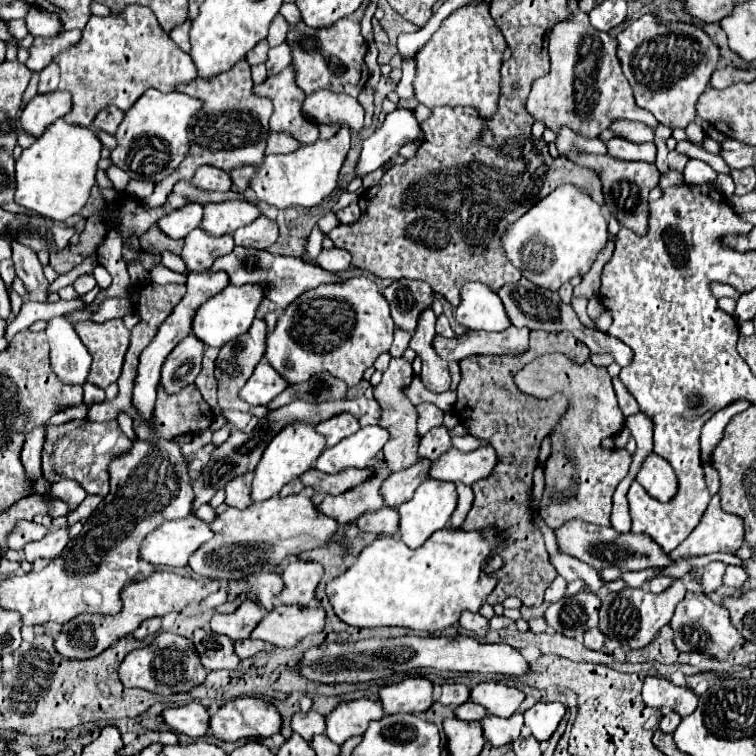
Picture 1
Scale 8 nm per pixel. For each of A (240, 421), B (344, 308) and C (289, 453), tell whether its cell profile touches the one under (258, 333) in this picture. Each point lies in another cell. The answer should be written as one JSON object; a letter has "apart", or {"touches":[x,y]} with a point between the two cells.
{"A":{"touches":[235,410]},"B":{"touches":[266,344]},"C":"apart"}

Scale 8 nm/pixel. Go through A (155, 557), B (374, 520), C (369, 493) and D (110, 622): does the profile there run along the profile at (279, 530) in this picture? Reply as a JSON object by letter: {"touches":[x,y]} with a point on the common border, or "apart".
{"A":{"touches":[203,543]},"B":"apart","C":{"touches":[329,515]},"D":{"touches":[211,579]}}

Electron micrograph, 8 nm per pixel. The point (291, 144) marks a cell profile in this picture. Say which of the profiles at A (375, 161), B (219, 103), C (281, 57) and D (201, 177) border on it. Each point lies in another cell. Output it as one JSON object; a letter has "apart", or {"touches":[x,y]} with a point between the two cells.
{"A":"apart","B":{"touches":[266,142]},"C":"apart","D":"apart"}

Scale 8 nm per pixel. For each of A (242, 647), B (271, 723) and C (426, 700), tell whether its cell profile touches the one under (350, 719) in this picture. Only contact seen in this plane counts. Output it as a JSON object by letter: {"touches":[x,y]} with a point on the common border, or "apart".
{"A":"apart","B":"apart","C":{"touches":[381,705]}}

